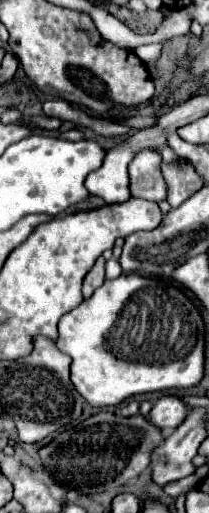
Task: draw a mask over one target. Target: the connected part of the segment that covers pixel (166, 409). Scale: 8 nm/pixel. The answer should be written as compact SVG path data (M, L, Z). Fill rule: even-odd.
M165 394L153 404L153 410L149 412L149 420L155 426L159 426L163 432L171 432L187 418L187 414L189 414L189 406L181 396Z

